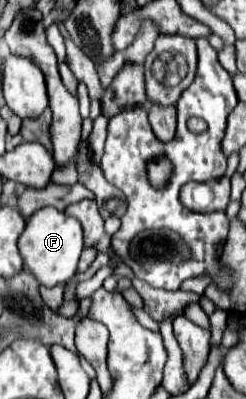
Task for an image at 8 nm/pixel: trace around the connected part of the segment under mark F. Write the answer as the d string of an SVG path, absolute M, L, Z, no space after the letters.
M43 208L27 218L25 230L19 238L19 252L25 268L39 280L39 284L53 288L55 284L65 284L77 270L77 262L83 250L83 232L77 218L59 212L57 208Z

